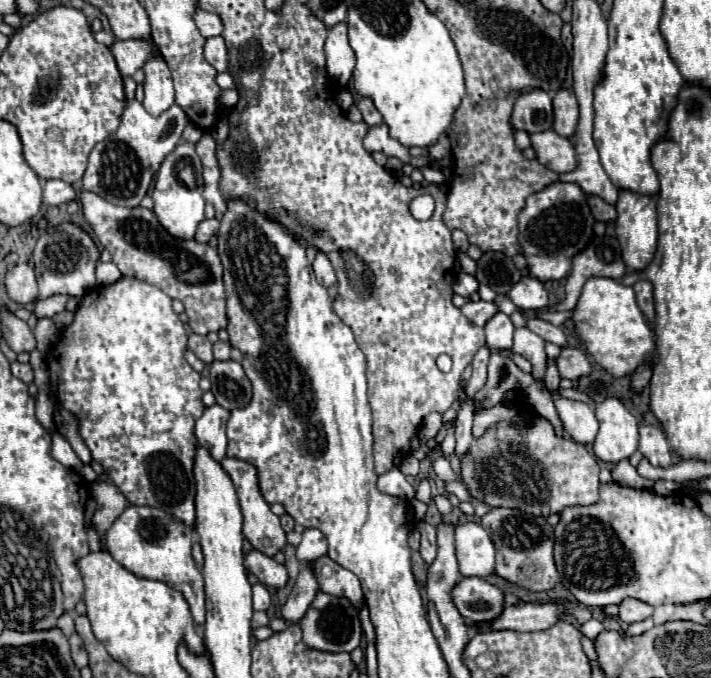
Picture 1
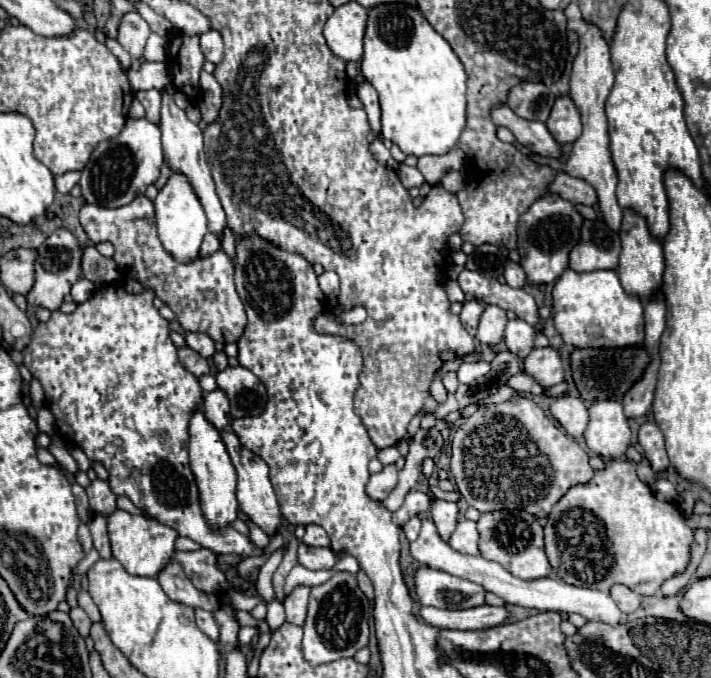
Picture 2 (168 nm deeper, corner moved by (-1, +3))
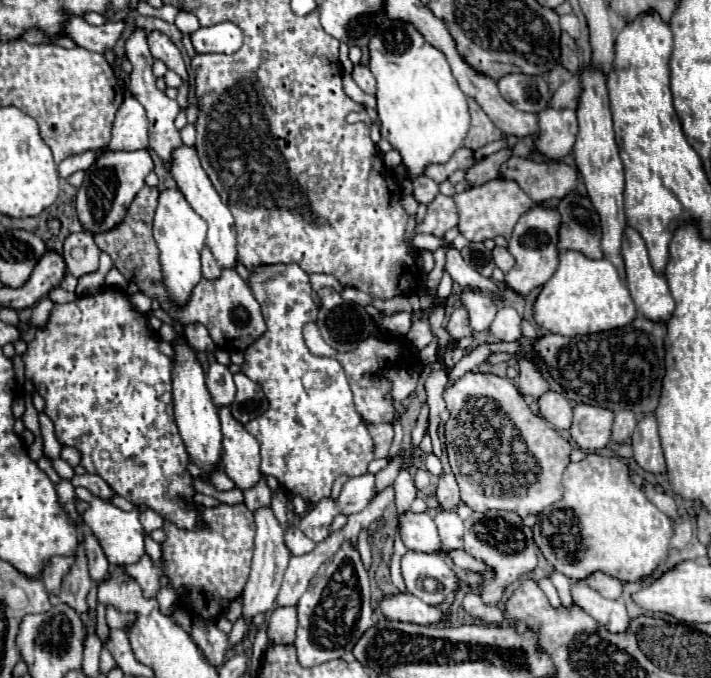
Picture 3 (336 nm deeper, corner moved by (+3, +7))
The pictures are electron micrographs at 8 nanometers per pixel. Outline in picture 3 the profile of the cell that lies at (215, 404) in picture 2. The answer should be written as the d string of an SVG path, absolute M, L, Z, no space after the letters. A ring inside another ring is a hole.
M212 363L208 373L206 373L206 385L210 389L212 401L216 407L224 407L230 405L236 397L236 387L232 381L232 373L228 367L220 365L220 363Z

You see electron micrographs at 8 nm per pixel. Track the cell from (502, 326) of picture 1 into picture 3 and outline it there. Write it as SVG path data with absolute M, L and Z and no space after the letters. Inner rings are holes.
M464 289L460 293L460 301L462 301L462 307L468 311L472 331L486 331L496 313L496 305L492 303L492 299L480 291Z

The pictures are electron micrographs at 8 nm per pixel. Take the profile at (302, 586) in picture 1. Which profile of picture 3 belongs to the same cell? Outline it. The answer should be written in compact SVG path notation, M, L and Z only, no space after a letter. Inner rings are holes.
M282 607L274 609L274 613L268 619L268 643L276 645L292 645L296 637L296 607Z

